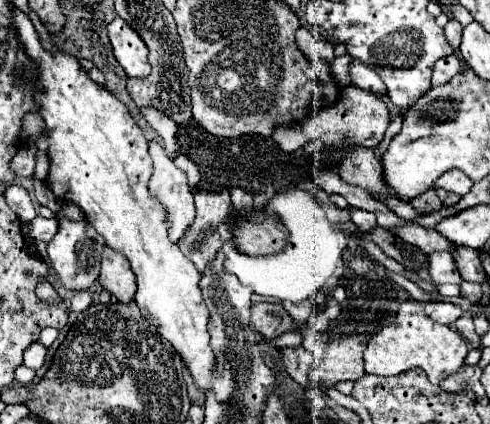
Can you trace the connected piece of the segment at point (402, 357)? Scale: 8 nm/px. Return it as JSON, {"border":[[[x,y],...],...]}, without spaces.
{"border":[[[414,300],[402,303],[394,323],[384,327],[376,335],[372,335],[372,339],[368,341],[366,353],[364,353],[366,373],[390,377],[390,375],[400,375],[402,371],[420,367],[426,371],[428,379],[434,385],[438,385],[464,365],[464,359],[468,353],[466,339],[456,329],[428,319],[424,315],[423,306],[423,302]]]}

